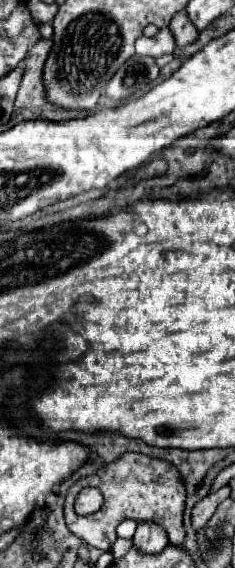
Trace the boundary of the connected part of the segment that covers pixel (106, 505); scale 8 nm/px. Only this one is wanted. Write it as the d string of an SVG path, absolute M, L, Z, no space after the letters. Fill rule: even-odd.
M123 454L119 460L103 466L93 476L83 478L69 488L67 500L65 500L65 520L69 530L75 536L79 536L85 544L93 548L101 548L105 552L113 548L117 540L115 530L123 520L135 520L137 524L141 522L161 524L169 536L169 544L179 548L183 546L183 540L185 540L183 518L181 518L183 506L185 506L185 488L179 480L179 472L175 470L175 466L145 454ZM83 488L97 488L103 494L103 506L89 516L79 516L73 510L75 496Z

